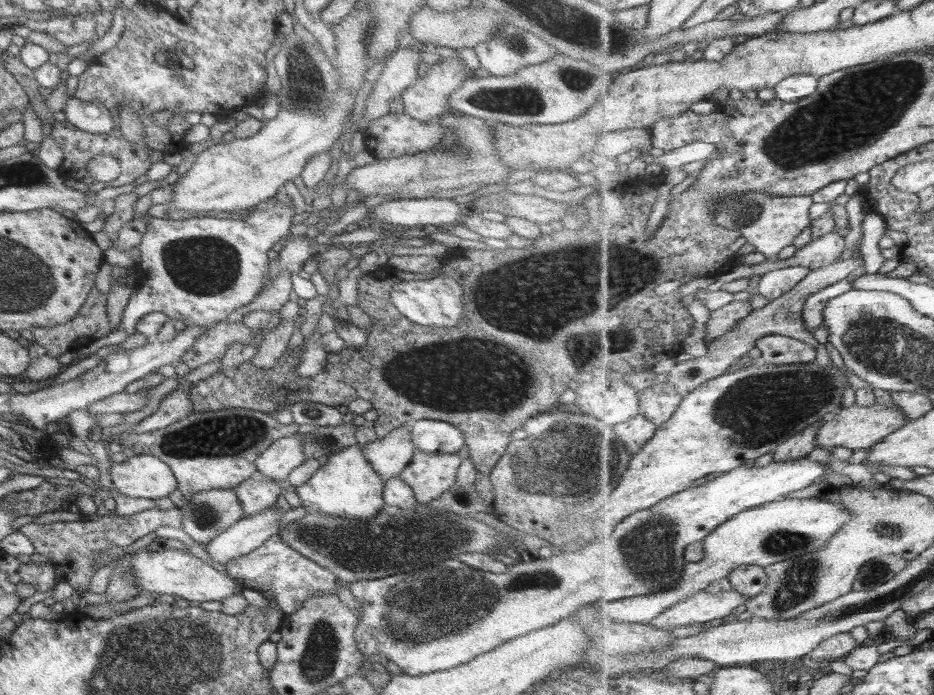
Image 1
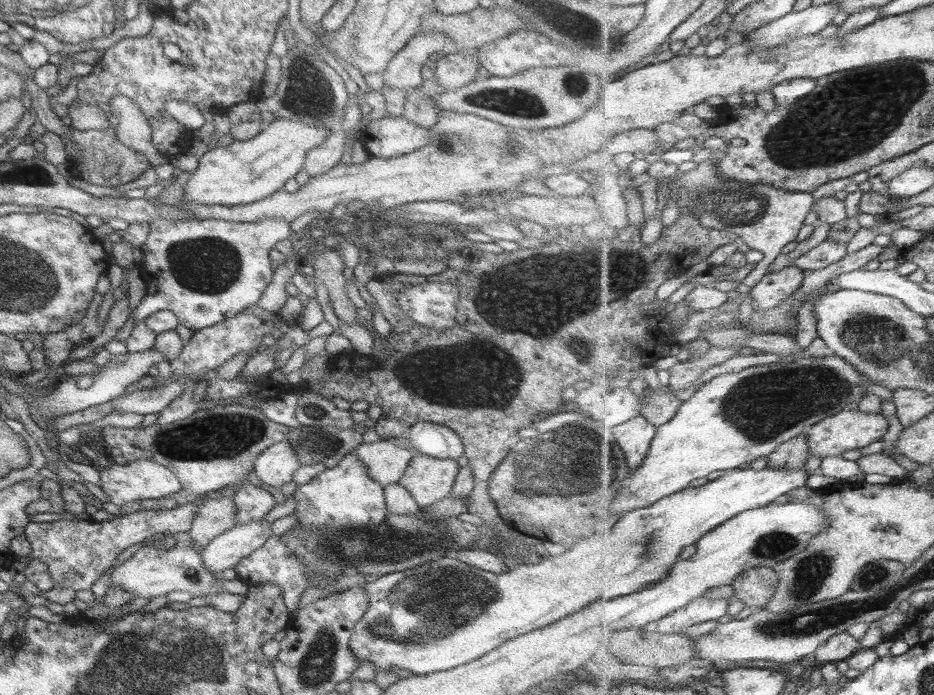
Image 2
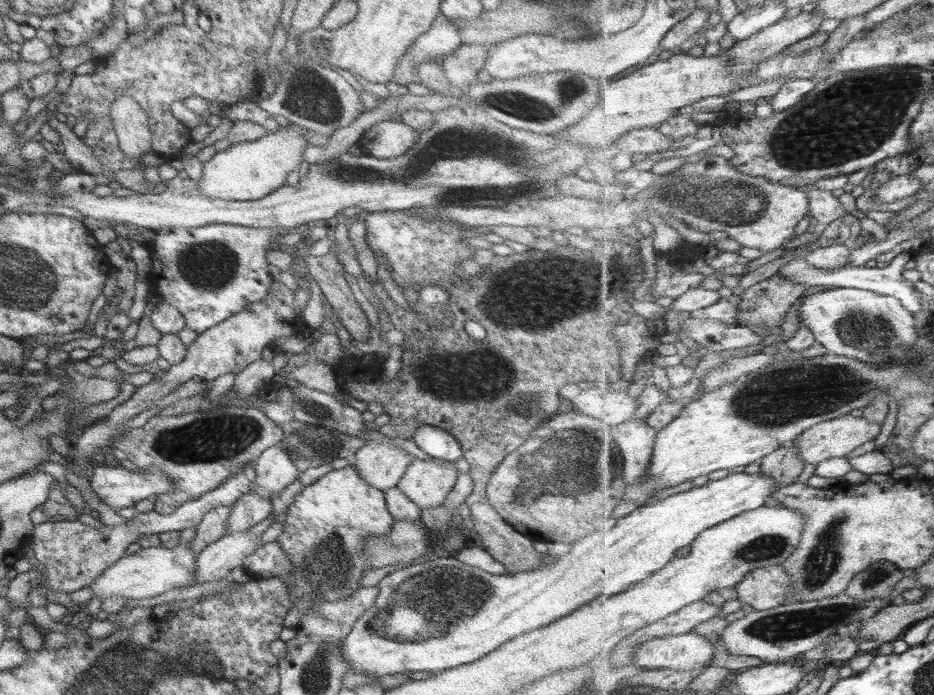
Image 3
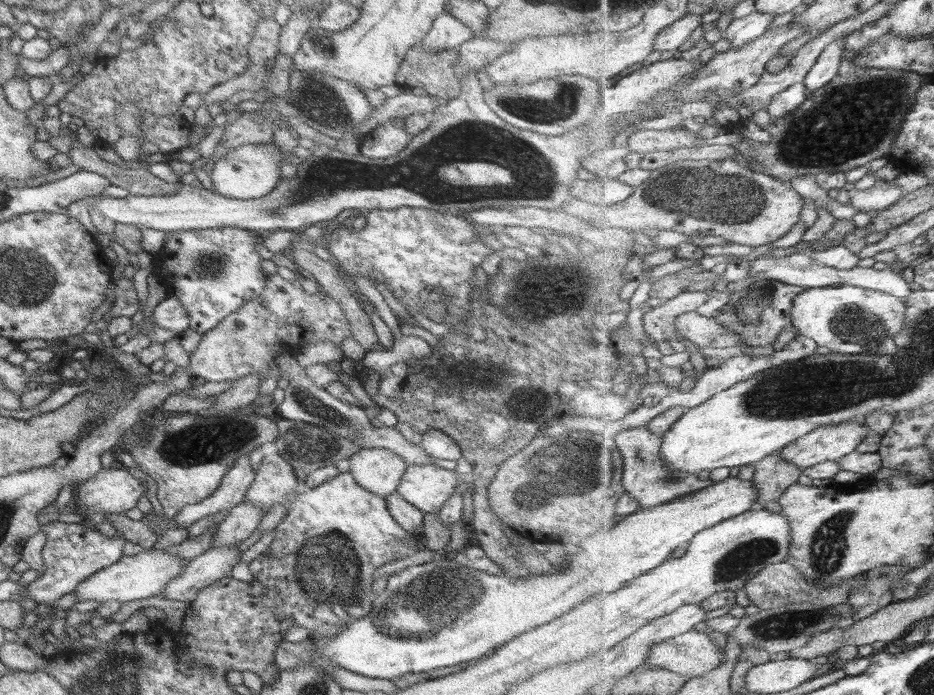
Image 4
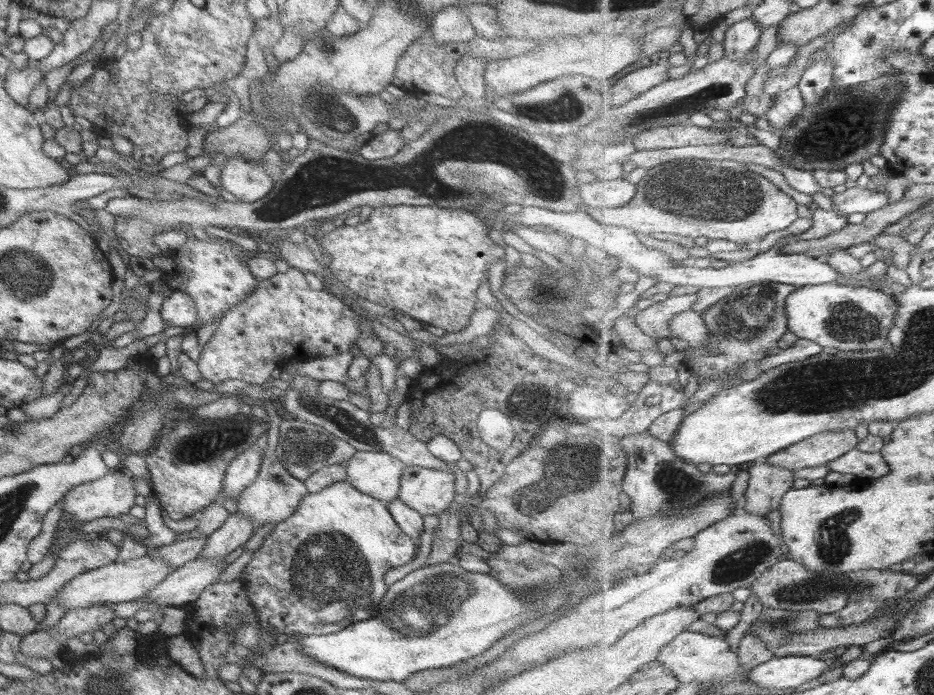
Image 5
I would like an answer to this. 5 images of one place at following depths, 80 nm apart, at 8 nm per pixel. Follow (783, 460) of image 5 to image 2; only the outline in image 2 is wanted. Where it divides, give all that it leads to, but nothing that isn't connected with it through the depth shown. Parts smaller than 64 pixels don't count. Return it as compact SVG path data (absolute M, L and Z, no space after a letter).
M859 408L857 411L842 410L839 414L825 418L825 420L807 430L809 452L822 459L828 456L841 456L847 450L865 448L873 442L882 441L883 436L887 434L887 430L889 430L889 422L880 412L867 414Z

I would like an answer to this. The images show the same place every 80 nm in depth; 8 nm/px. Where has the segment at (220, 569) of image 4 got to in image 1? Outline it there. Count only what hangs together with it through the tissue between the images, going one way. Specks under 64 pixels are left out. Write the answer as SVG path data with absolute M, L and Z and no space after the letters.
M276 505L253 516L242 516L208 542L209 562L223 565L257 548L267 538L277 534L281 514Z

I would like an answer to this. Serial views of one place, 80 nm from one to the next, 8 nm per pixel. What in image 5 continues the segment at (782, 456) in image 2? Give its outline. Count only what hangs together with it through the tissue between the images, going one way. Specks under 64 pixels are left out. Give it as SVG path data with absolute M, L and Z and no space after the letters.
M768 460L748 465L750 481L746 490L744 512L767 516L771 510L779 510L785 493L795 484L795 470L773 466Z

